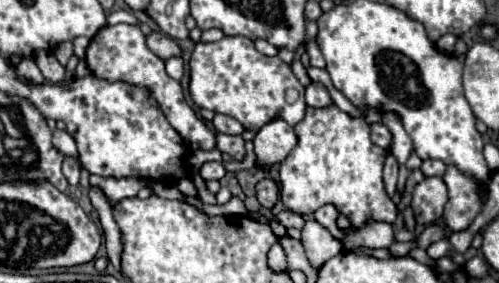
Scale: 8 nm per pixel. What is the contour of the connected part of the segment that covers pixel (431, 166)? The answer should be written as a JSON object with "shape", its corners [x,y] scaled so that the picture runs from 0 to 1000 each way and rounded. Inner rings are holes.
{"shape":[[[850,565],[842,601],[850,622],[886,622],[894,608],[894,580],[886,565]]]}

